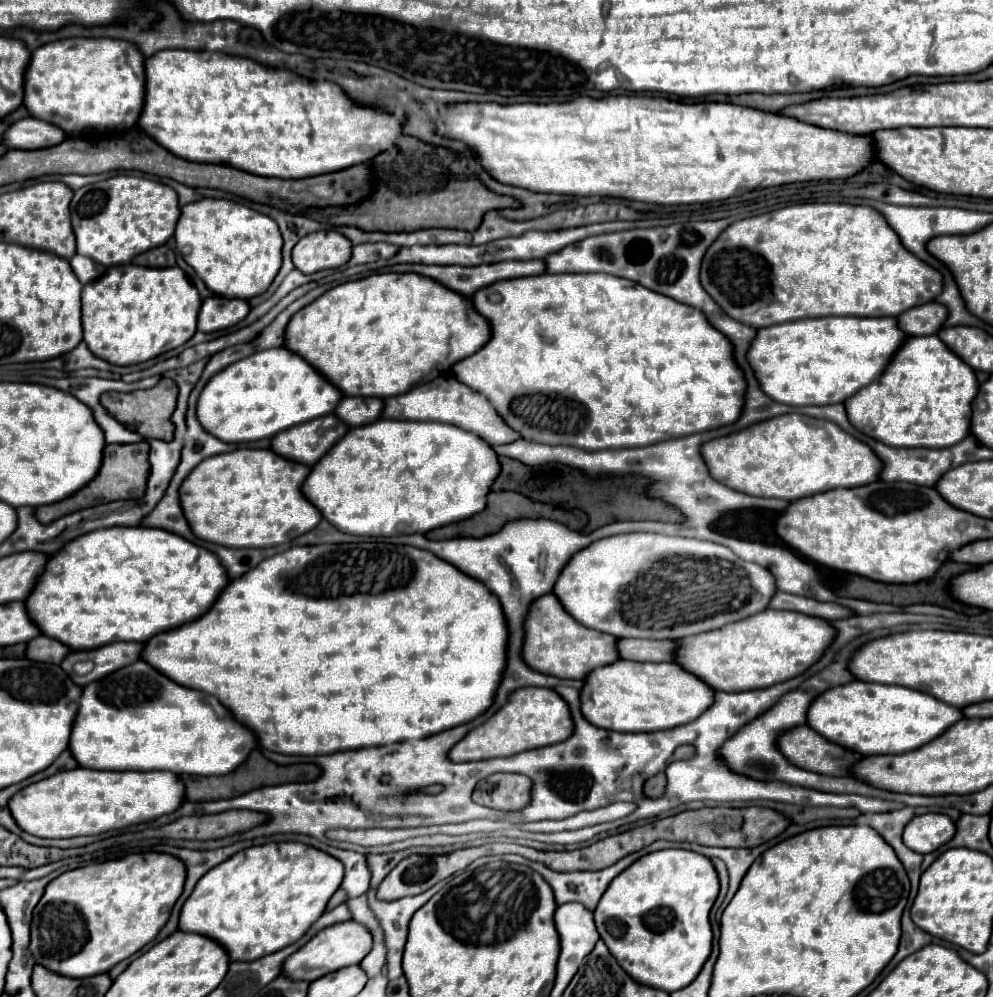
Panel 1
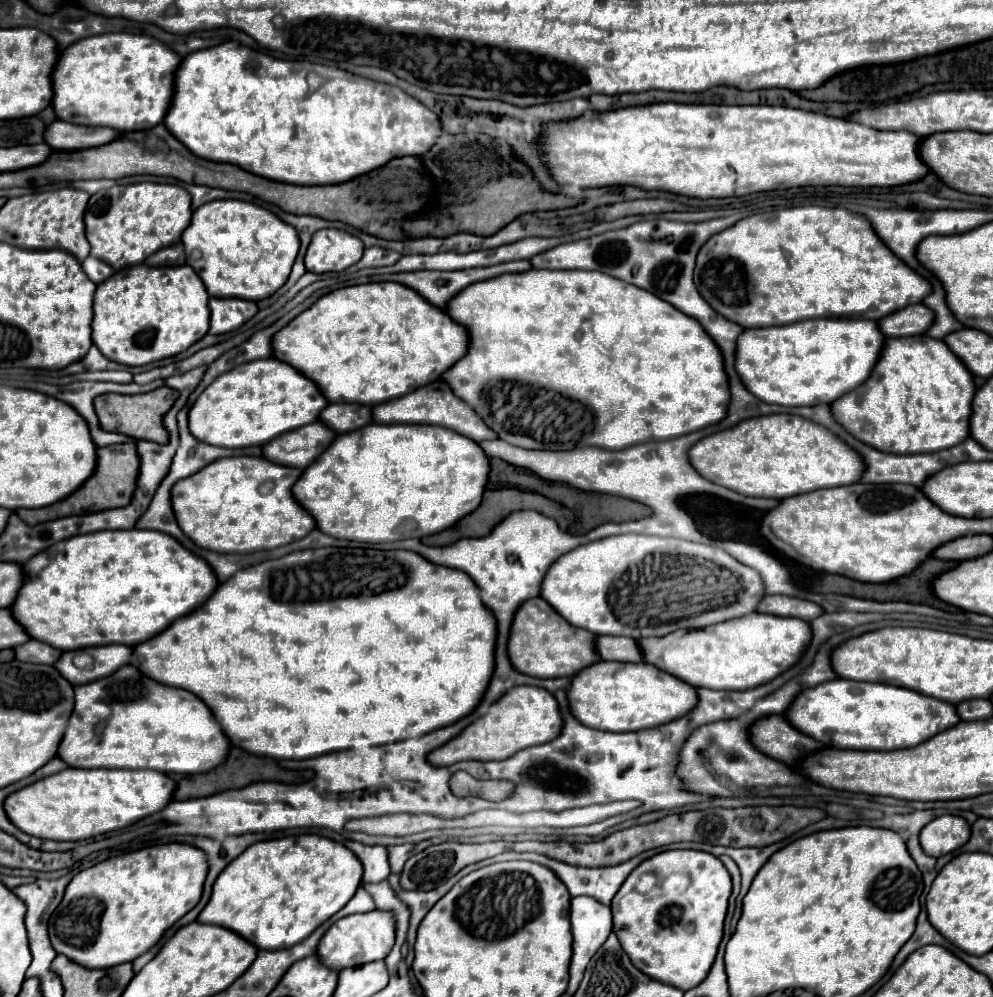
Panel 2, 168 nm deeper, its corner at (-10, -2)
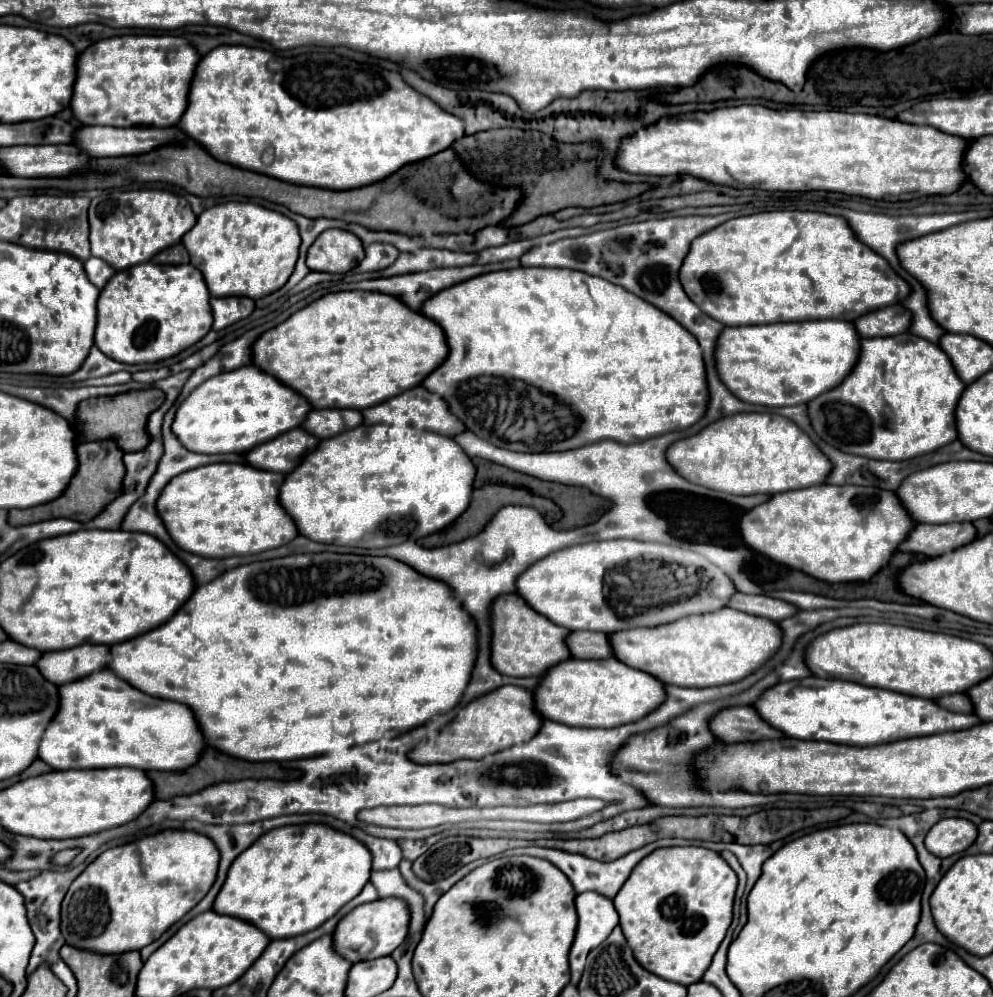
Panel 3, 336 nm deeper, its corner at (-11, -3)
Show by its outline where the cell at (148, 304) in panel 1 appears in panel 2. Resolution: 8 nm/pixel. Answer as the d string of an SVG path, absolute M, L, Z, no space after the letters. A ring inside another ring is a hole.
M137 264L115 272L111 278L101 282L95 290L93 302L93 344L107 356L125 366L145 366L179 352L185 352L191 344L201 340L209 332L209 294L199 276L187 264L159 268Z

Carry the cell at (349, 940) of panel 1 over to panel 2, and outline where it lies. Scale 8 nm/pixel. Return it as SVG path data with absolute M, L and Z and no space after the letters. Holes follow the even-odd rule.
M371 910L365 914L351 914L337 920L321 938L317 946L317 956L327 968L339 972L343 968L355 968L367 962L383 960L391 952L393 944L395 944L395 914L385 910Z

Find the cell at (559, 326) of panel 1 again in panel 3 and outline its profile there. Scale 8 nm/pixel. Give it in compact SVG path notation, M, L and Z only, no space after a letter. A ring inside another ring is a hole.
M518 267L512 271L494 271L488 275L480 275L476 279L468 279L462 285L454 285L440 291L440 295L424 303L422 313L428 313L428 317L434 319L444 329L450 347L450 355L444 361L444 365L432 371L422 385L432 393L444 397L450 405L450 411L460 421L464 421L468 431L472 431L474 435L496 447L540 453L540 451L578 449L572 445L584 447L604 439L612 439L618 443L636 443L670 431L688 429L694 423L698 423L704 417L704 409L708 409L708 385L704 385L704 359L700 357L700 345L696 345L696 339L692 339L688 329L684 329L678 321L672 321L668 313L660 313L660 309L648 305L648 301L624 291L624 287L620 285L612 285L610 281L604 281L602 277L594 277L574 269Z

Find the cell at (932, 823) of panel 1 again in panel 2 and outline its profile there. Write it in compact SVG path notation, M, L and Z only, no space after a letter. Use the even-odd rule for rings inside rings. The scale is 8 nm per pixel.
M951 814L931 820L919 836L921 848L935 858L955 852L969 838L971 838L971 826L967 824L967 820L961 816L951 816Z

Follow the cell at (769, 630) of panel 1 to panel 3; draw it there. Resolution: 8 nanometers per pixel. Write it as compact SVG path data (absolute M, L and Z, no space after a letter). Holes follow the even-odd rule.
M734 609L686 617L652 629L628 629L610 635L616 659L646 671L666 685L708 687L740 681L772 659L782 645L782 629L774 621L752 617Z

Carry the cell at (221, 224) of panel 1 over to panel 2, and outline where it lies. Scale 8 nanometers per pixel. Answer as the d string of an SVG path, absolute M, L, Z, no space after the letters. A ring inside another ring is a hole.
M213 200L203 204L193 212L193 220L189 228L183 232L183 244L187 254L187 264L199 272L209 296L215 298L245 298L245 300L263 300L277 292L291 274L291 266L299 252L299 236L297 230L283 222L271 210L255 206L243 200Z

